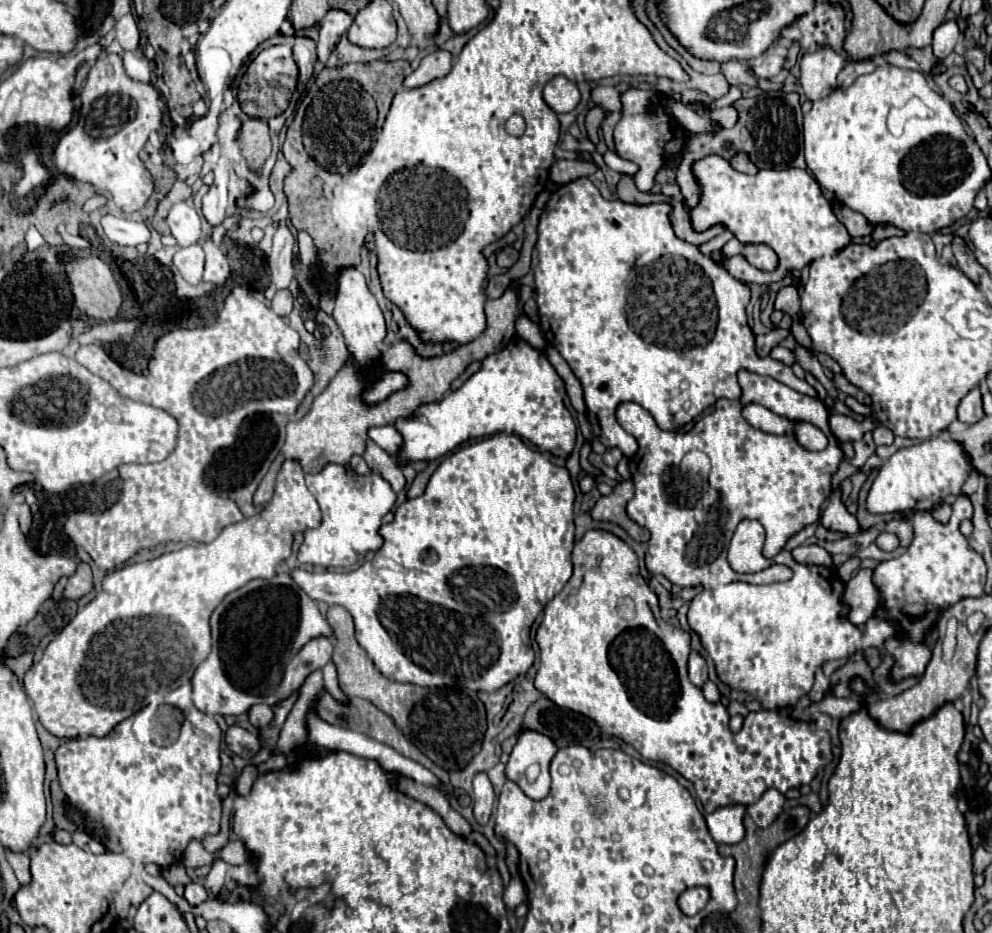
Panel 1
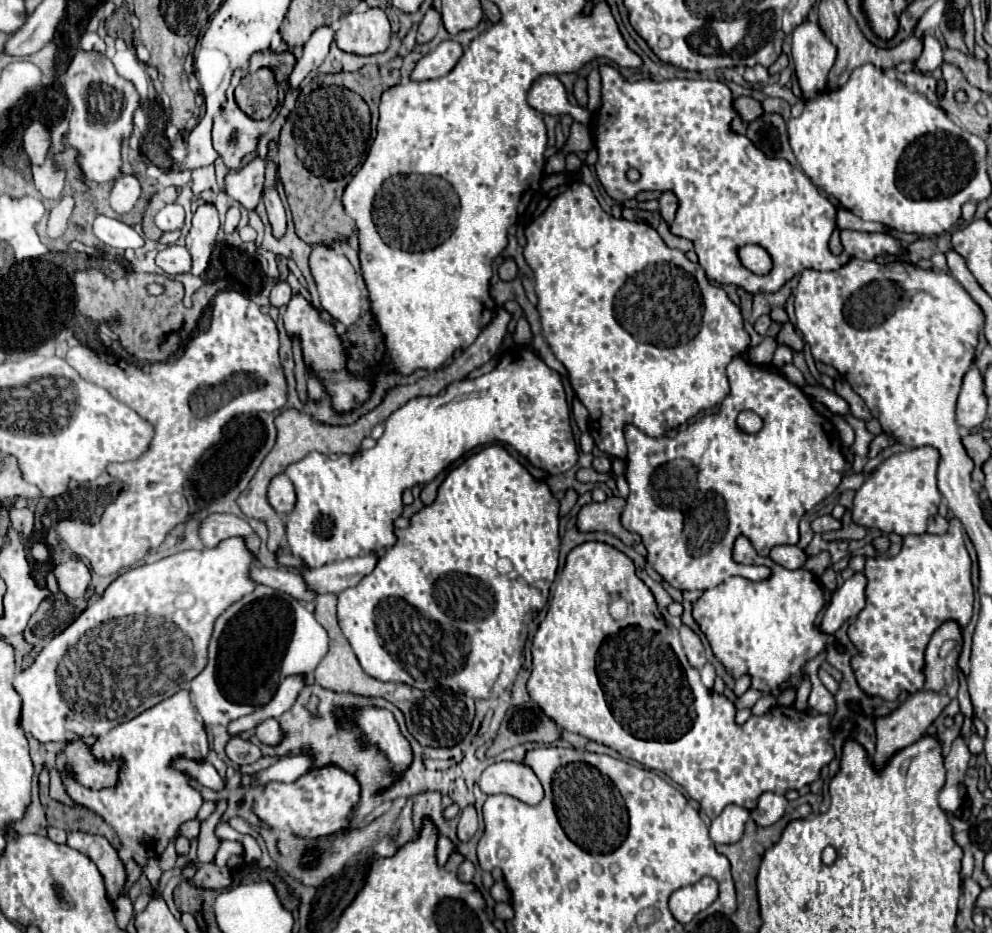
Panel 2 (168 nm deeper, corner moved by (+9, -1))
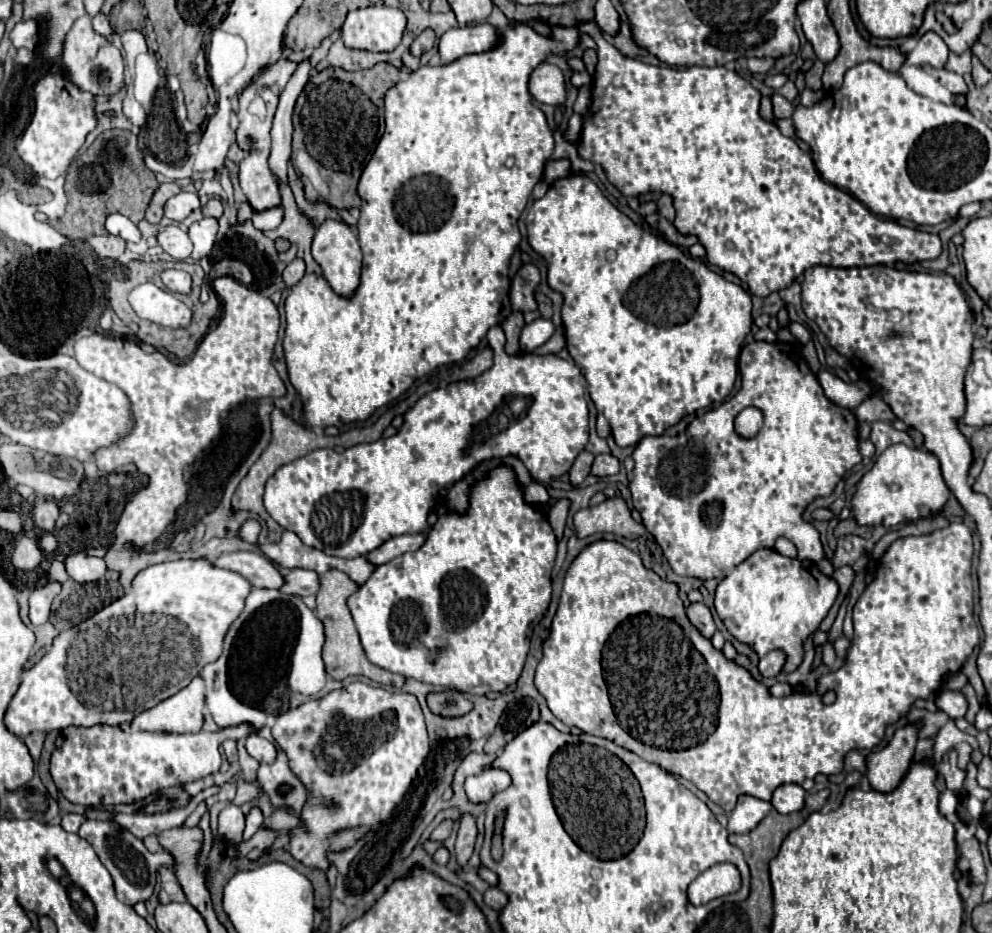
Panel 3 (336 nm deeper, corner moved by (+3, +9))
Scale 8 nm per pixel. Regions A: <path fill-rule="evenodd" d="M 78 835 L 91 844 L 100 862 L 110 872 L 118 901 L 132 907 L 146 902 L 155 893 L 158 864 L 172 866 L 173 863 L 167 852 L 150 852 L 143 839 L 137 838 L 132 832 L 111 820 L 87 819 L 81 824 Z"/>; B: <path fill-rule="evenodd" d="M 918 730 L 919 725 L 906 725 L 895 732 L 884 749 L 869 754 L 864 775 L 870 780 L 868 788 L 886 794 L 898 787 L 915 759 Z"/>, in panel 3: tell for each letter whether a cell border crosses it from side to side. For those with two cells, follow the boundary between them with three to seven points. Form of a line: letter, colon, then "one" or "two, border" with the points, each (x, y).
A: one
B: one

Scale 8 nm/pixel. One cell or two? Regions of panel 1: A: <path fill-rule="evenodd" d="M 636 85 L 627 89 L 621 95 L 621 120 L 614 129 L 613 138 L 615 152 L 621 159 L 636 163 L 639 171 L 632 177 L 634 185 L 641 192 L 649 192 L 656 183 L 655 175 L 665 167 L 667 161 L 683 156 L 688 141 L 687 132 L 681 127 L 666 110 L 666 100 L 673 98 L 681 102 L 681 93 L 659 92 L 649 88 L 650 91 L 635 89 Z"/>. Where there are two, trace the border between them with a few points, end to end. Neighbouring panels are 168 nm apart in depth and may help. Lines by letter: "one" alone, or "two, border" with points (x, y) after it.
A: one

